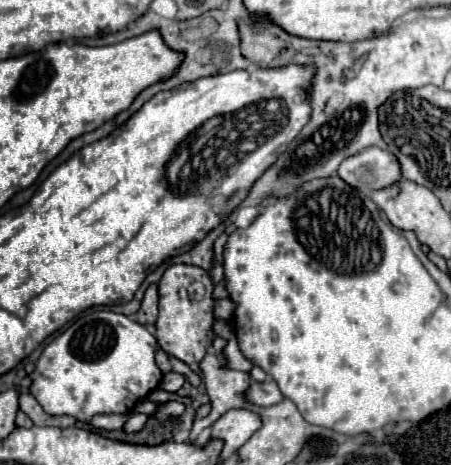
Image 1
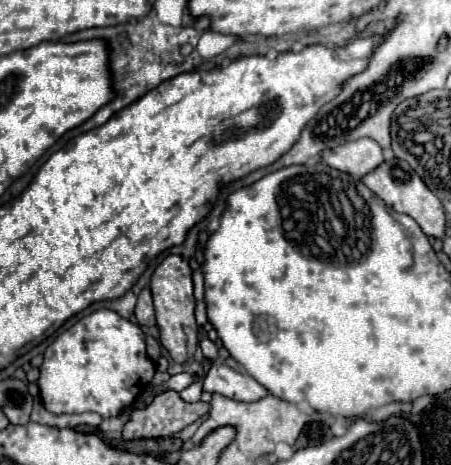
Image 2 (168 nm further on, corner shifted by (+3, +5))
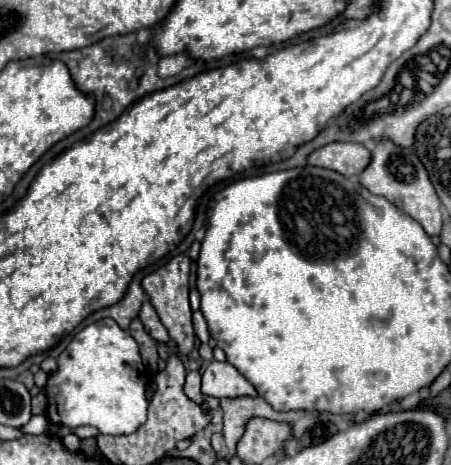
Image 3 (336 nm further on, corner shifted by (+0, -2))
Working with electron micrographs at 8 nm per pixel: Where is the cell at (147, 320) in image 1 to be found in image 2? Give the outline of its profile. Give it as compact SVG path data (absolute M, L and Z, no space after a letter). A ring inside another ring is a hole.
M144 288L138 296L138 304L136 304L136 320L140 326L156 326L156 320L154 320L154 306L152 306L152 294L150 294L150 288Z

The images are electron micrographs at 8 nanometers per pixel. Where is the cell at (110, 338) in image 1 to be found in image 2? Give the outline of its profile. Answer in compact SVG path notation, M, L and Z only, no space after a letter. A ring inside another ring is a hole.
M102 308L78 320L46 348L38 378L40 398L52 414L96 412L102 418L114 418L134 404L136 396L150 384L154 372L156 366L146 356L140 326Z

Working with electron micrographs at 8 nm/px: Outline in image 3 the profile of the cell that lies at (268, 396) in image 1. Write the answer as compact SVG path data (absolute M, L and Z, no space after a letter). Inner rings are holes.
M213 361L205 371L203 371L203 395L211 395L217 399L223 397L257 397L259 393L255 387L229 363L219 363Z

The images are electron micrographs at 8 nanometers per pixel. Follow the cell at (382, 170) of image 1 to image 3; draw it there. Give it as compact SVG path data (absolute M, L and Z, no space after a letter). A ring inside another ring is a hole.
M331 143L313 151L307 161L309 165L333 169L345 177L355 177L371 163L371 151L361 143Z

